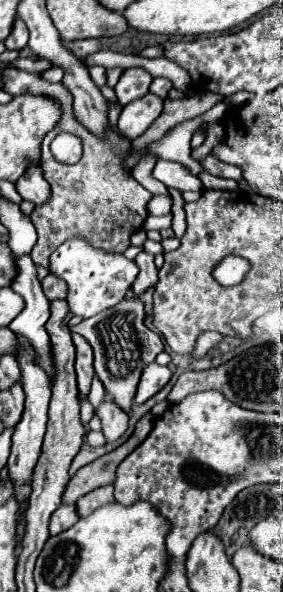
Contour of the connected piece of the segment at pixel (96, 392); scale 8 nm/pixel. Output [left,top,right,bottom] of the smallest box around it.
[89,377,105,407]

